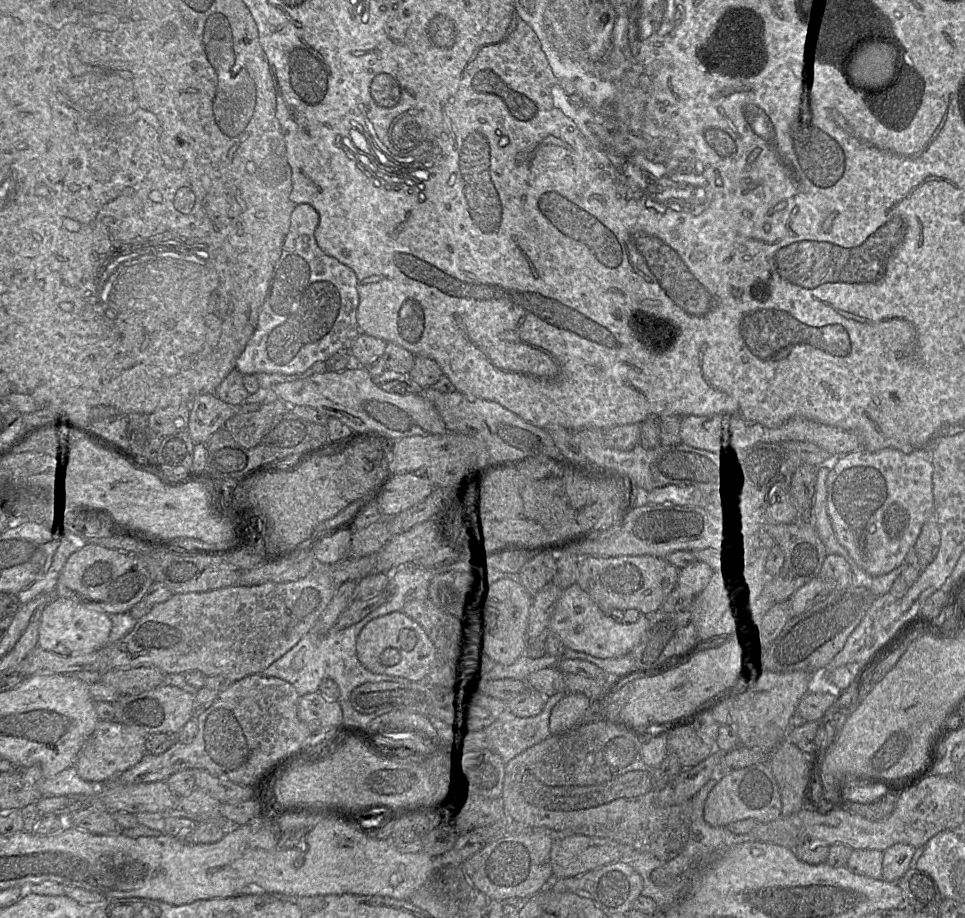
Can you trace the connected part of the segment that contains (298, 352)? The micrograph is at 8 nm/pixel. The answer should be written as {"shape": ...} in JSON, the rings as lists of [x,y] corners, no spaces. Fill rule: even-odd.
{"shape":[[[298,204],[293,210],[290,218],[289,231],[285,237],[281,256],[275,266],[273,277],[270,283],[270,287],[266,296],[266,299],[260,309],[257,326],[255,331],[250,338],[249,342],[246,344],[245,349],[239,355],[236,360],[235,369],[241,374],[258,374],[258,373],[280,373],[285,375],[292,375],[303,373],[309,369],[317,361],[326,361],[333,354],[337,353],[339,350],[350,348],[353,341],[360,334],[358,327],[356,313],[359,304],[359,295],[357,291],[357,277],[354,271],[343,263],[339,262],[336,258],[325,254],[321,248],[318,246],[315,239],[315,229],[319,222],[319,215],[317,211],[309,204]]]}

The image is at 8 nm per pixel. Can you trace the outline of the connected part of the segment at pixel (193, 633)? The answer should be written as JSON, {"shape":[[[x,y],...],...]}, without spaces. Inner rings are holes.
{"shape":[[[313,569],[308,575],[296,581],[281,583],[267,582],[261,585],[252,586],[233,585],[206,592],[174,594],[167,601],[154,605],[149,613],[136,621],[134,628],[126,636],[114,643],[108,643],[106,646],[99,649],[101,655],[101,673],[105,670],[153,666],[164,673],[184,673],[188,670],[195,670],[200,671],[205,676],[226,676],[232,681],[239,680],[248,675],[259,674],[295,646],[301,638],[311,630],[330,603],[335,591],[335,582],[332,580],[328,570]]]}

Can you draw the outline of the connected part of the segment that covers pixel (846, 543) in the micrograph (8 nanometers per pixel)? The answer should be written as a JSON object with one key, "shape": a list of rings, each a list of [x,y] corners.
{"shape":[[[885,448],[876,452],[860,449],[834,458],[831,464],[831,471],[829,471],[827,477],[827,507],[837,540],[847,550],[857,566],[872,576],[889,574],[901,567],[908,552],[914,548],[923,525],[929,519],[934,518],[933,465],[931,462],[918,456],[918,454],[905,454],[894,448]]]}

